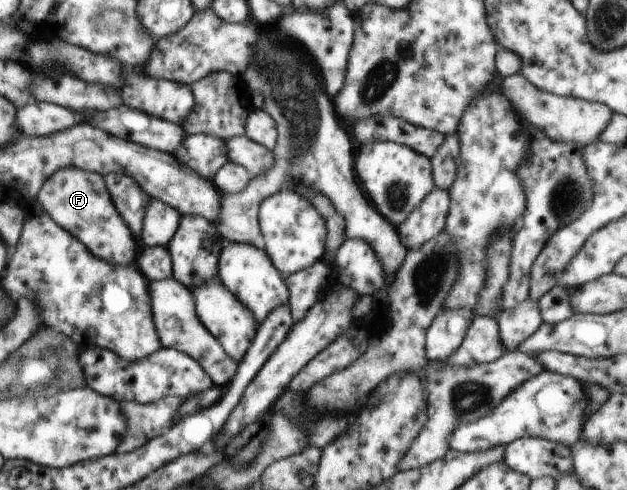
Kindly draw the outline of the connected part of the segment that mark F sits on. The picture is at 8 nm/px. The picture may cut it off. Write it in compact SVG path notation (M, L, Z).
M63 167L55 171L37 195L41 207L61 225L62 229L73 233L95 257L107 261L109 265L131 265L136 262L140 247L135 243L133 233L117 212L103 176L77 167Z

